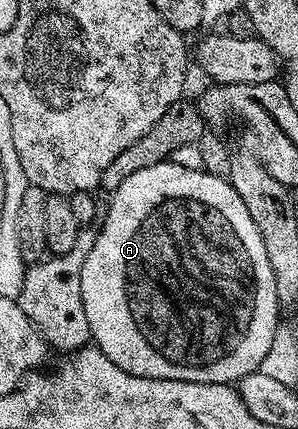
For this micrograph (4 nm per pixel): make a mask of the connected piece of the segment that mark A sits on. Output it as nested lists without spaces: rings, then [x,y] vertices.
[[[165,162],[154,166],[146,166],[146,170],[138,170],[138,174],[130,174],[130,178],[126,178],[126,182],[122,182],[122,186],[118,186],[118,190],[111,193],[109,200],[112,201],[108,204],[108,213],[104,216],[104,225],[98,228],[94,246],[90,250],[90,254],[86,254],[86,262],[82,266],[82,306],[86,306],[86,322],[90,322],[95,347],[101,348],[106,354],[106,358],[110,358],[110,362],[114,362],[122,370],[126,370],[135,376],[145,376],[155,380],[185,380],[186,382],[198,382],[199,384],[232,384],[240,381],[246,374],[257,371],[262,358],[266,358],[266,350],[270,350],[270,346],[274,342],[278,331],[276,315],[281,315],[282,309],[276,297],[274,274],[270,270],[270,258],[266,258],[266,246],[262,246],[262,234],[258,234],[258,226],[254,226],[254,218],[250,218],[250,210],[246,210],[246,202],[242,202],[242,198],[238,198],[238,194],[233,190],[227,179],[223,175],[211,176],[208,170],[190,170],[186,166]]]

